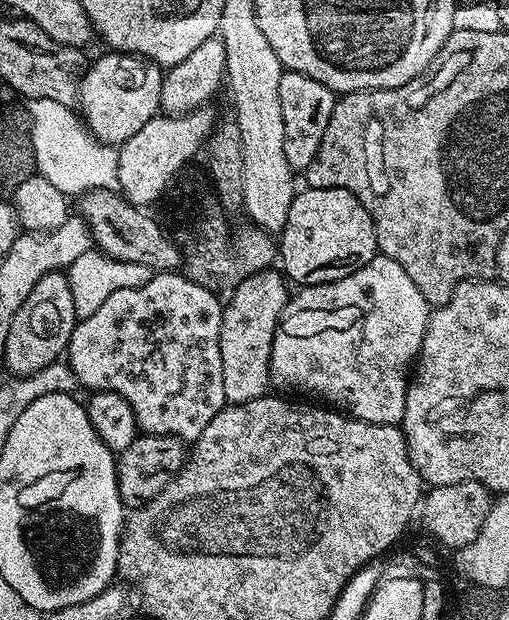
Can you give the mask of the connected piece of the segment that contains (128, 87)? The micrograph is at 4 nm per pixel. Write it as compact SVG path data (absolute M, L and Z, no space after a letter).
M116 50L106 51L106 56L101 56L97 61L90 63L85 69L85 77L81 79L81 94L79 97L79 112L83 117L83 123L90 132L93 133L97 139L102 140L104 144L111 144L120 146L124 144L127 138L131 138L131 134L135 134L139 130L143 130L143 126L147 126L147 122L152 116L158 115L161 108L161 77L163 75L163 68L160 64L155 64L151 60L145 59L144 56L134 56L131 52L118 52Z

